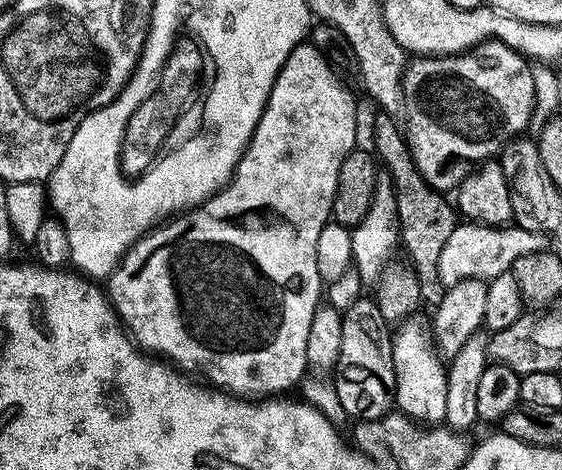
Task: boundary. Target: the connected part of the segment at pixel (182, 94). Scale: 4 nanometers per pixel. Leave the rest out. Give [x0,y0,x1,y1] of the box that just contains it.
[122,36,205,176]

